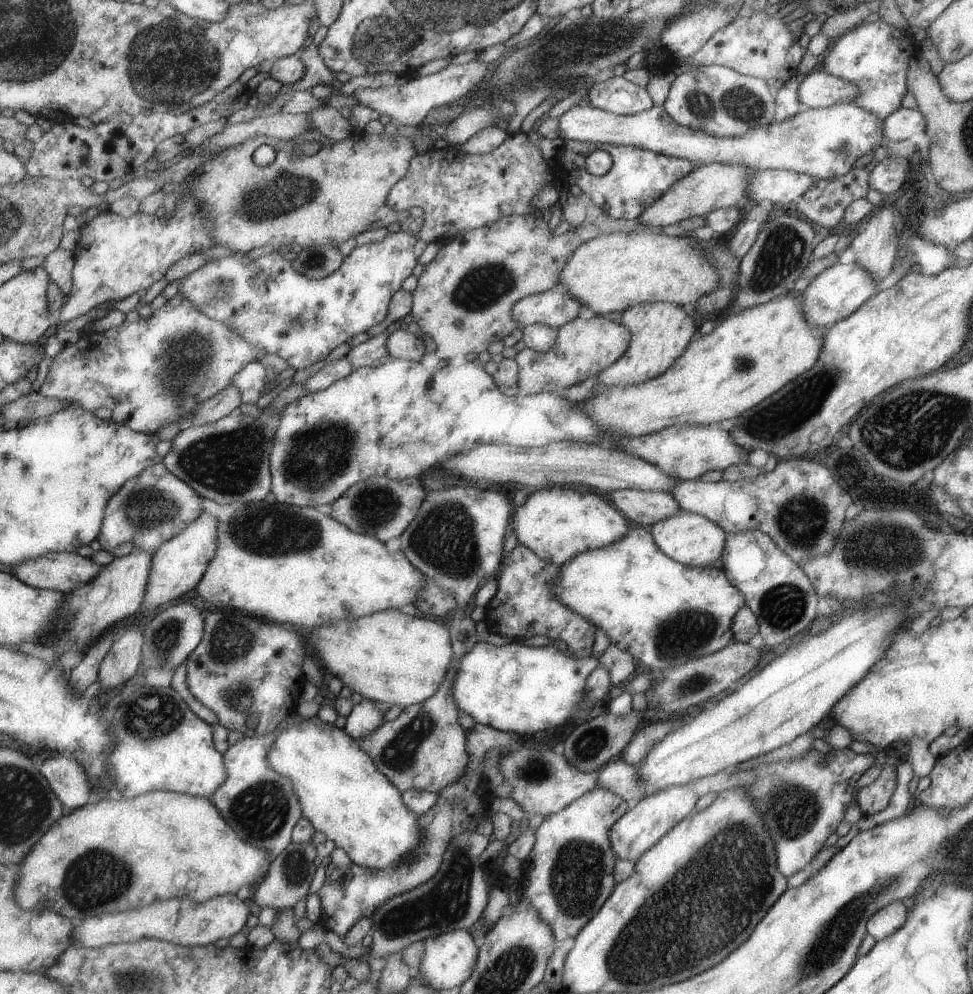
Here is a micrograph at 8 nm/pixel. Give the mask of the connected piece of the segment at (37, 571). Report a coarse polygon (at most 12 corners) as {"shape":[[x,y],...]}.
{"shape":[[76,552],[12,567],[27,586],[68,594],[102,568]]}

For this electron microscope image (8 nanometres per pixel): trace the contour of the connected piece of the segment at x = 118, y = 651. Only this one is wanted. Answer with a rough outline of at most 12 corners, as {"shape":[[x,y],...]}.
{"shape":[[143,628],[122,632],[102,662],[102,689],[137,674]]}

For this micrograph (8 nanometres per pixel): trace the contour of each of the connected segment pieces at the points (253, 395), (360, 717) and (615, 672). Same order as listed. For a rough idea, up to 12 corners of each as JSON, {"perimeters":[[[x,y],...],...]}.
{"perimeters":[[[255,361],[231,381],[244,405],[258,403],[267,382],[266,366]],[[376,702],[353,706],[344,728],[352,739],[366,737],[385,722]],[[611,642],[599,659],[612,685],[622,687],[636,661]]]}

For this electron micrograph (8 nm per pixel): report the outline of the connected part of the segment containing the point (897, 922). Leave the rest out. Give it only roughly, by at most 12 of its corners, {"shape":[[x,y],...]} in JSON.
{"shape":[[893,901],[870,918],[867,933],[884,939],[906,923],[902,901]]}

